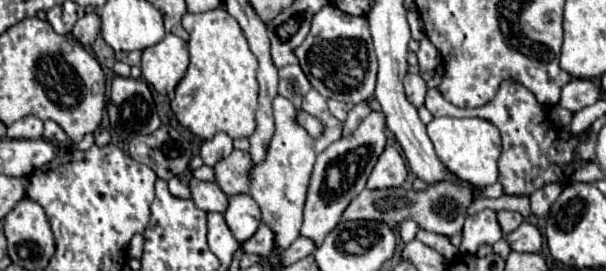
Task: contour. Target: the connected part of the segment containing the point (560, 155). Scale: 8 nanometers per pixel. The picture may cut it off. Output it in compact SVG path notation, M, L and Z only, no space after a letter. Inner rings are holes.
M503 81L503 85L499 85L497 95L487 105L477 109L459 109L451 103L445 103L437 89L429 89L425 97L425 107L431 111L433 117L481 117L497 125L503 139L503 155L499 159L499 181L505 193L531 195L535 189L541 189L547 183L567 185L571 173L585 165L583 161L573 159L573 147L577 145L577 137L569 141L561 139L559 143L557 127L553 127L545 111L541 111L541 105L535 101L535 95L517 81Z

